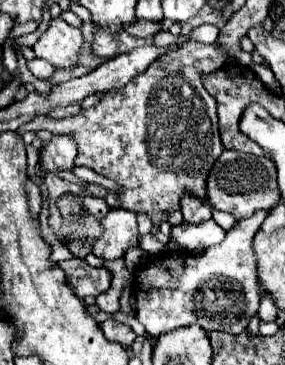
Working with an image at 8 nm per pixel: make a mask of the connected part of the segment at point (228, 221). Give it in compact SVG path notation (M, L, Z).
M214 210L214 212L212 212L212 218L214 218L214 222L216 222L218 226L222 226L224 230L232 228L232 226L234 226L234 222L236 222L232 214L226 214L226 212L218 212L218 210Z

